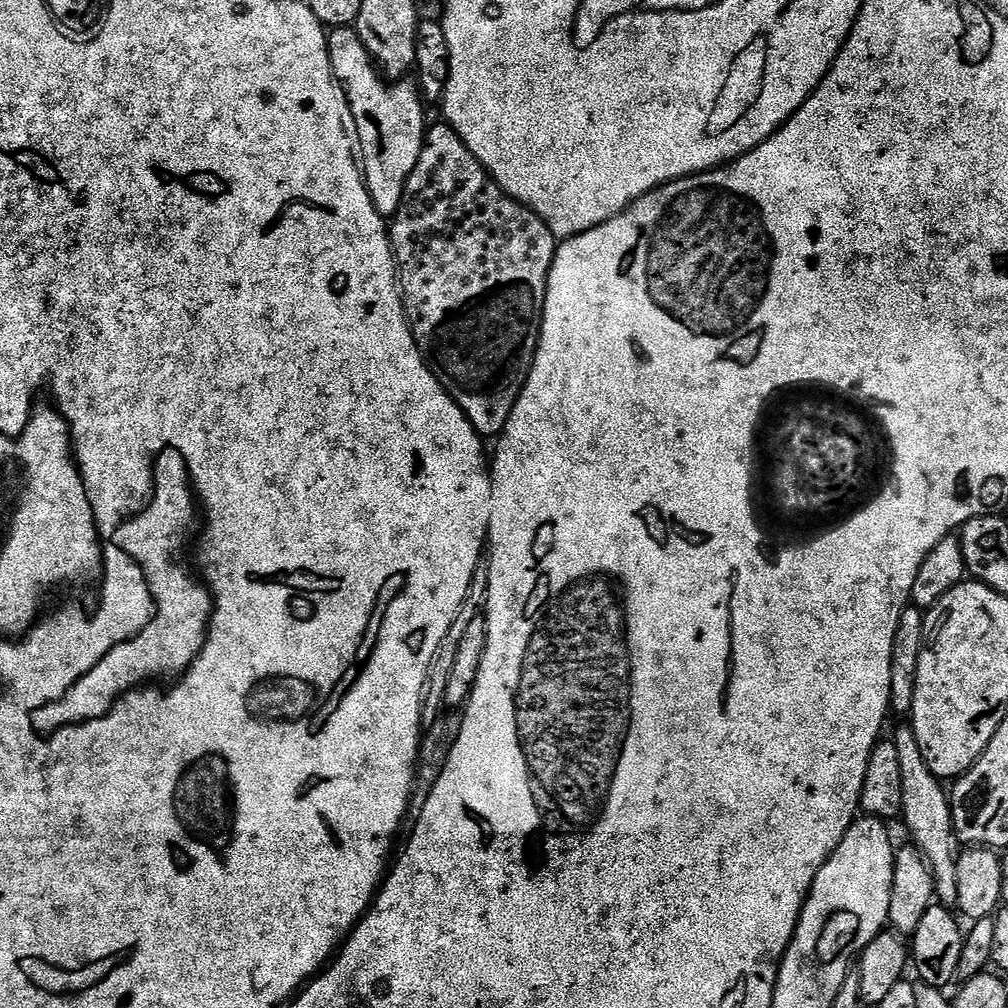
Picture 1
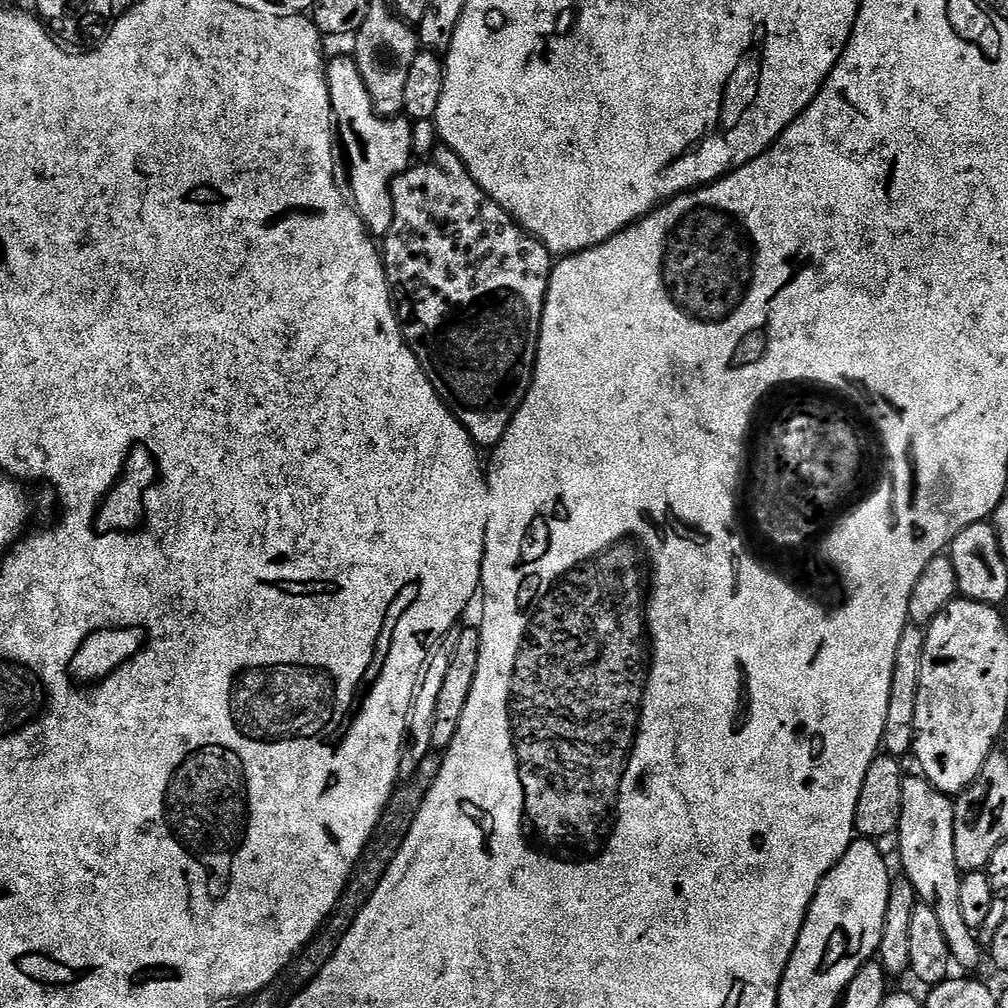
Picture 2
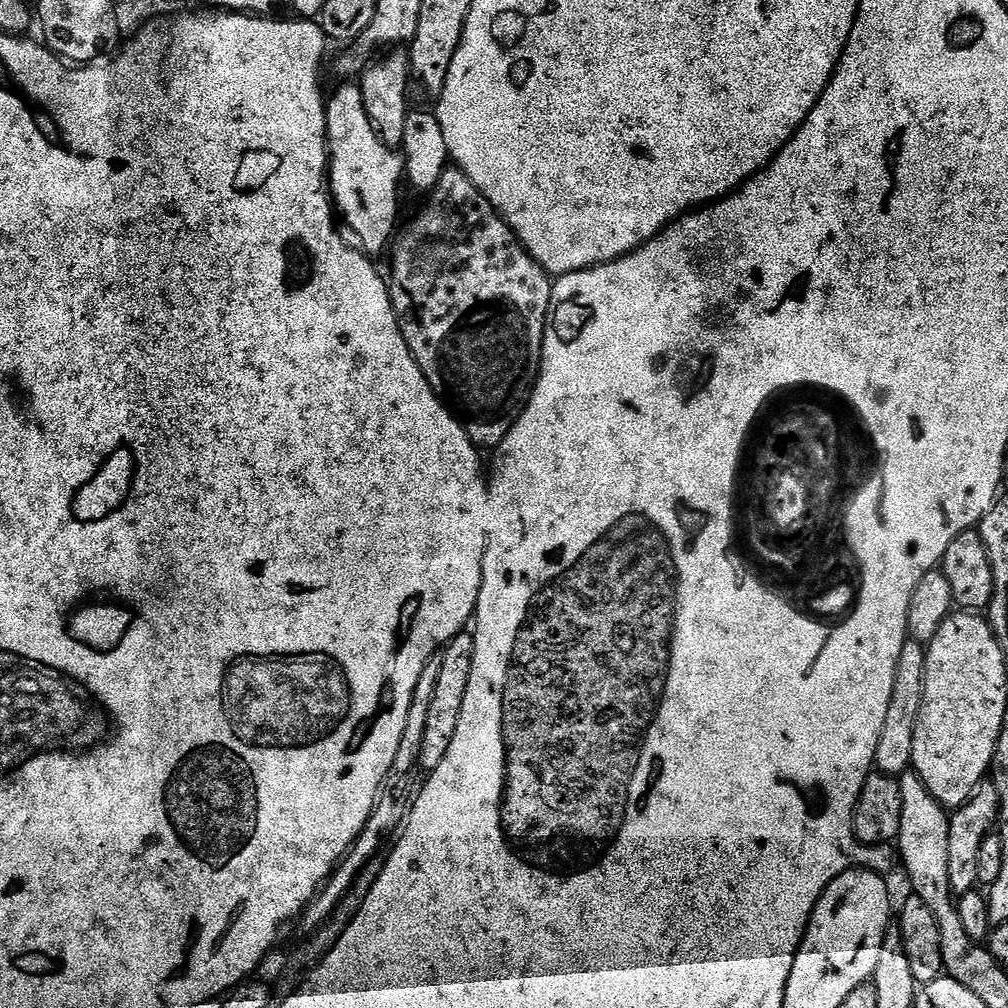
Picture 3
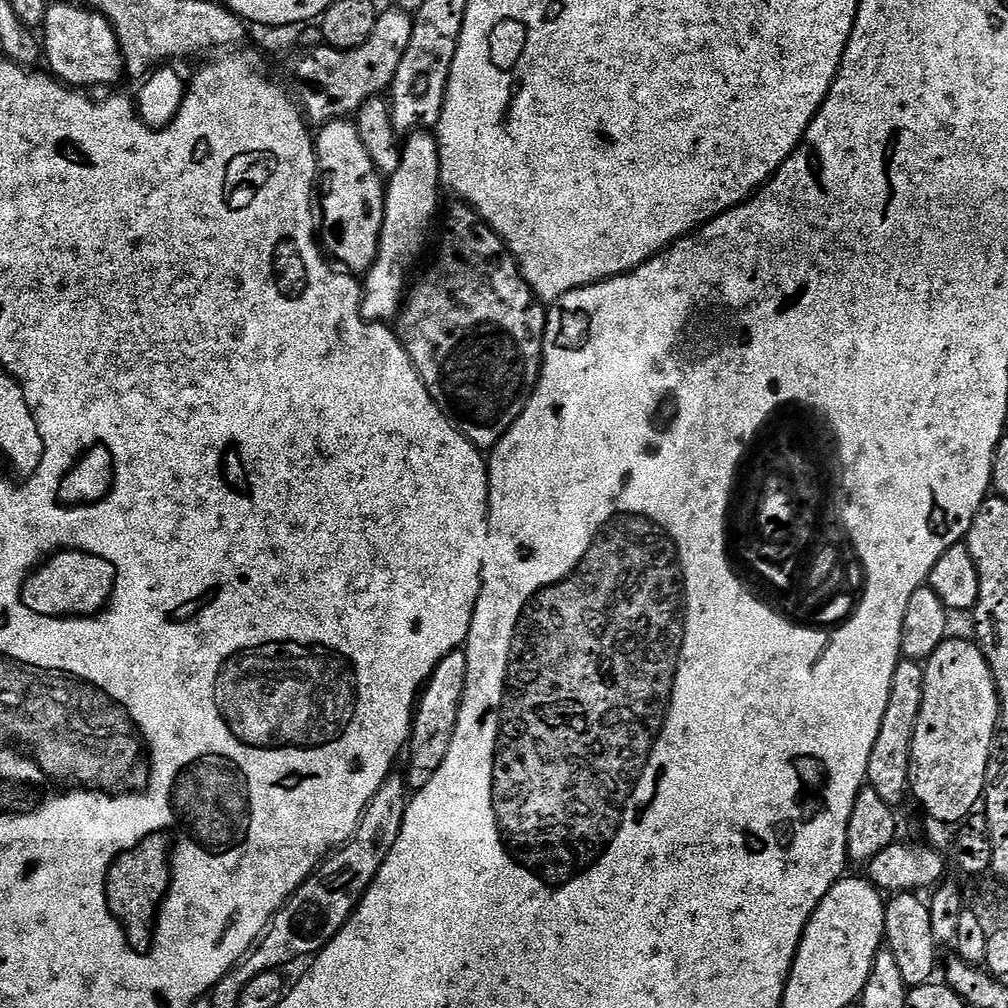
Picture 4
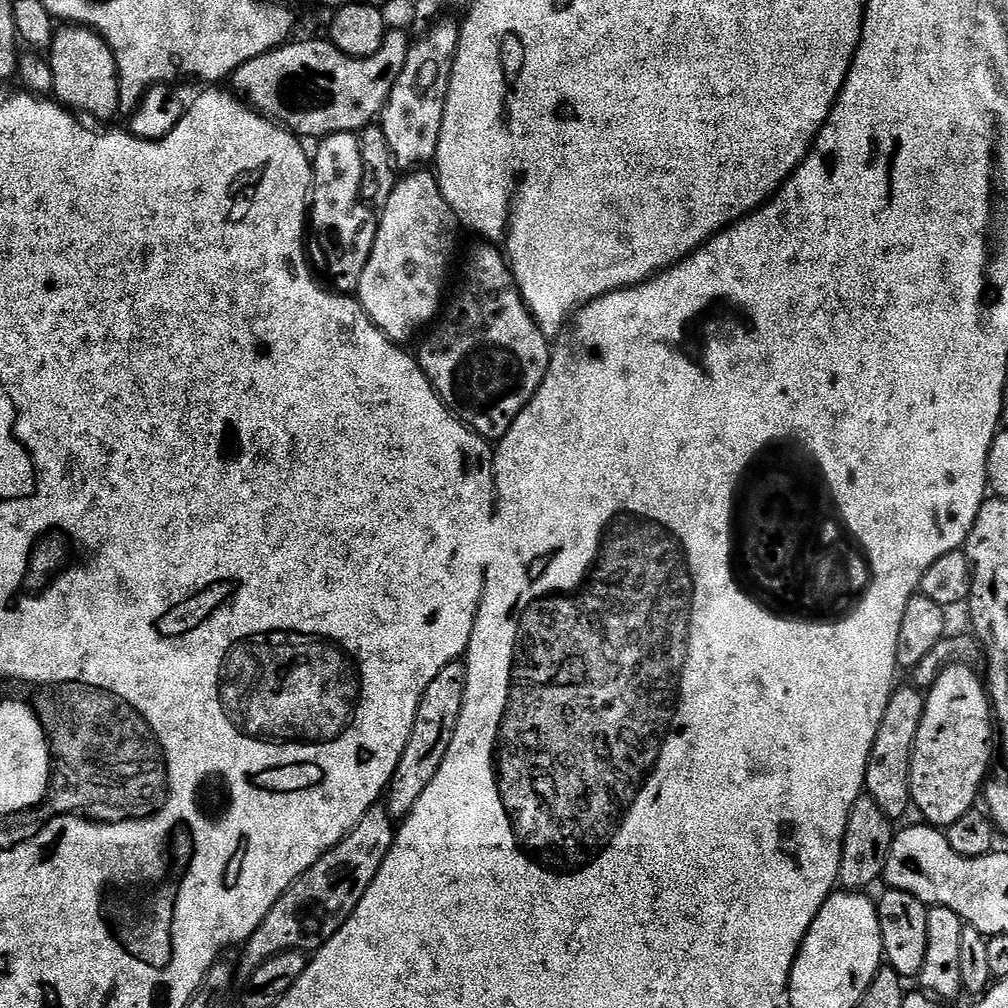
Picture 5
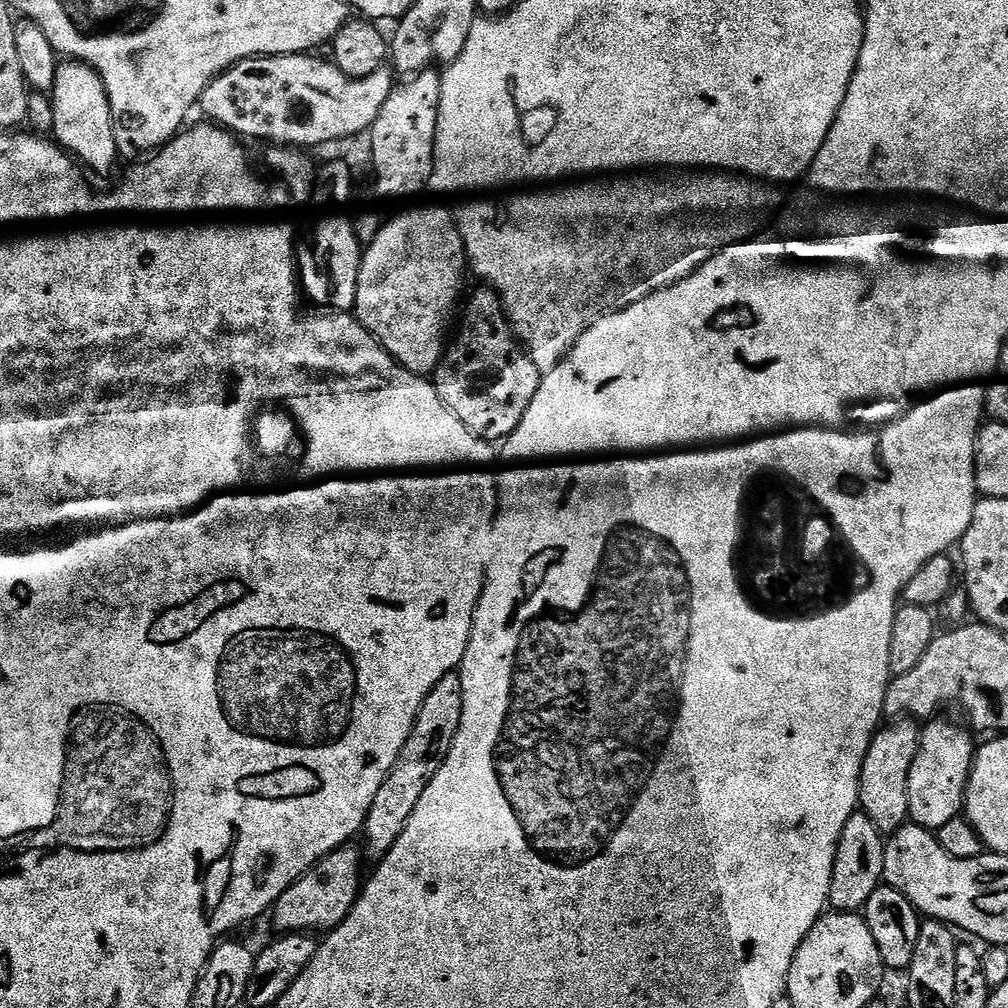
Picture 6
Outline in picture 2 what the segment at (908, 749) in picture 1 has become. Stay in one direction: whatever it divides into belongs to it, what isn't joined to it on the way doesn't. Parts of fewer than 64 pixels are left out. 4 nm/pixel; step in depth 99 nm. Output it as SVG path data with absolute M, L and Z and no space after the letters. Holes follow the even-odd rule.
M922 774L905 775L902 782L902 818L898 829L900 836L900 860L905 870L904 876L915 888L917 899L924 903L937 915L938 922L941 923L942 934L946 937L949 950L951 950L953 961L968 969L976 969L982 958L984 959L984 950L976 935L975 929L967 926L963 919L962 902L959 901L961 894L961 882L963 875L957 866L957 859L954 855L954 810L955 803L943 792L939 792L932 783Z

